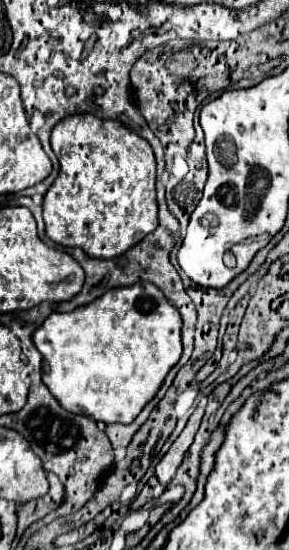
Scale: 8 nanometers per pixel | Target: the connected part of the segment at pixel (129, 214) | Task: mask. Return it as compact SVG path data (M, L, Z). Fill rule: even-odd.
M70 115L66 119L62 119L54 129L52 129L52 151L58 155L60 161L60 173L56 177L56 181L50 185L48 193L44 195L44 223L46 223L46 235L64 247L82 247L90 257L100 257L100 259L114 259L122 253L126 253L130 247L138 245L148 233L152 233L158 227L158 207L156 207L156 159L152 153L152 147L146 139L138 137L136 133L132 133L130 129L126 129L122 123L118 121L110 121L110 119L98 119L94 115Z

